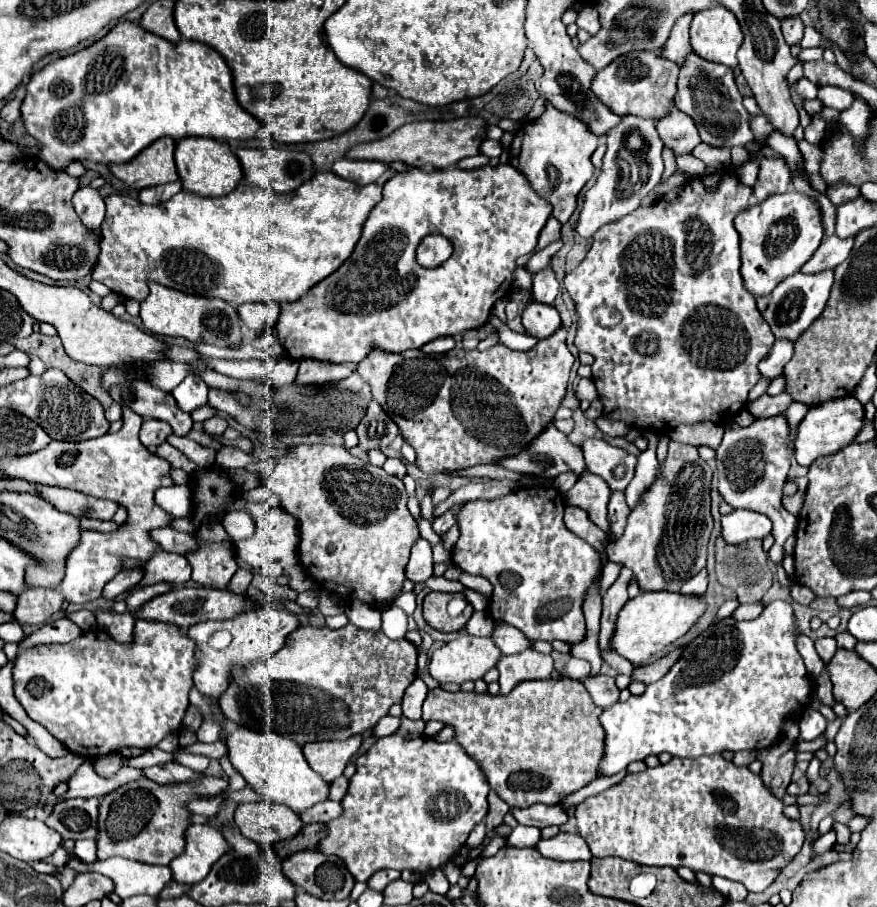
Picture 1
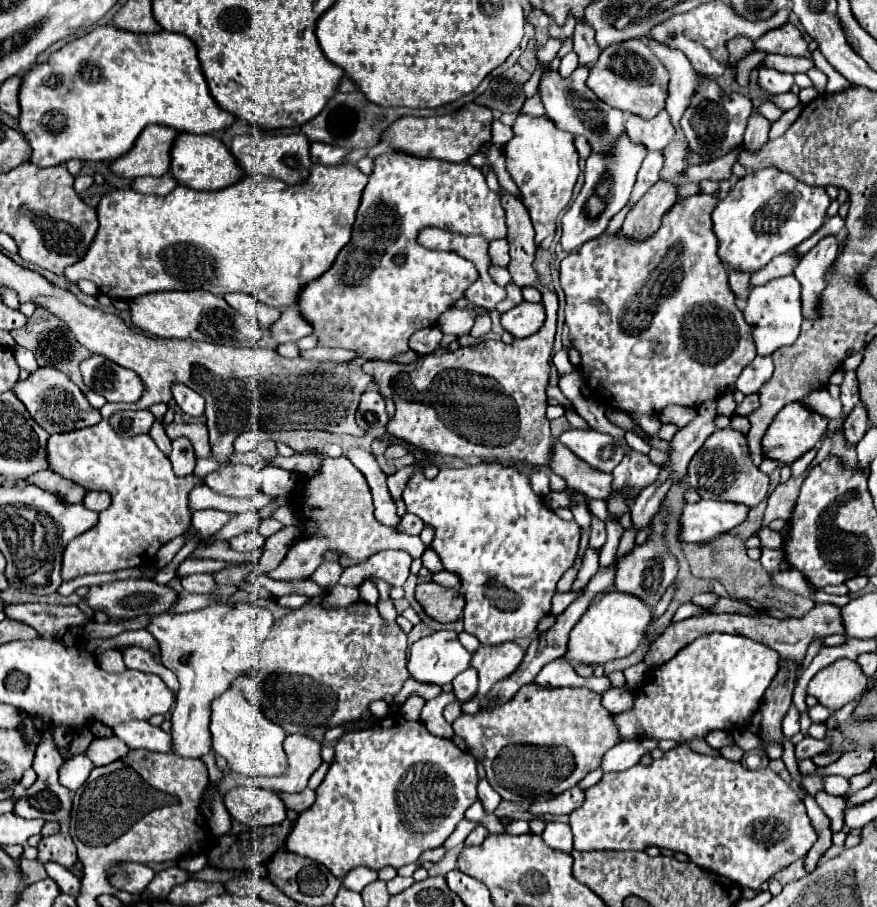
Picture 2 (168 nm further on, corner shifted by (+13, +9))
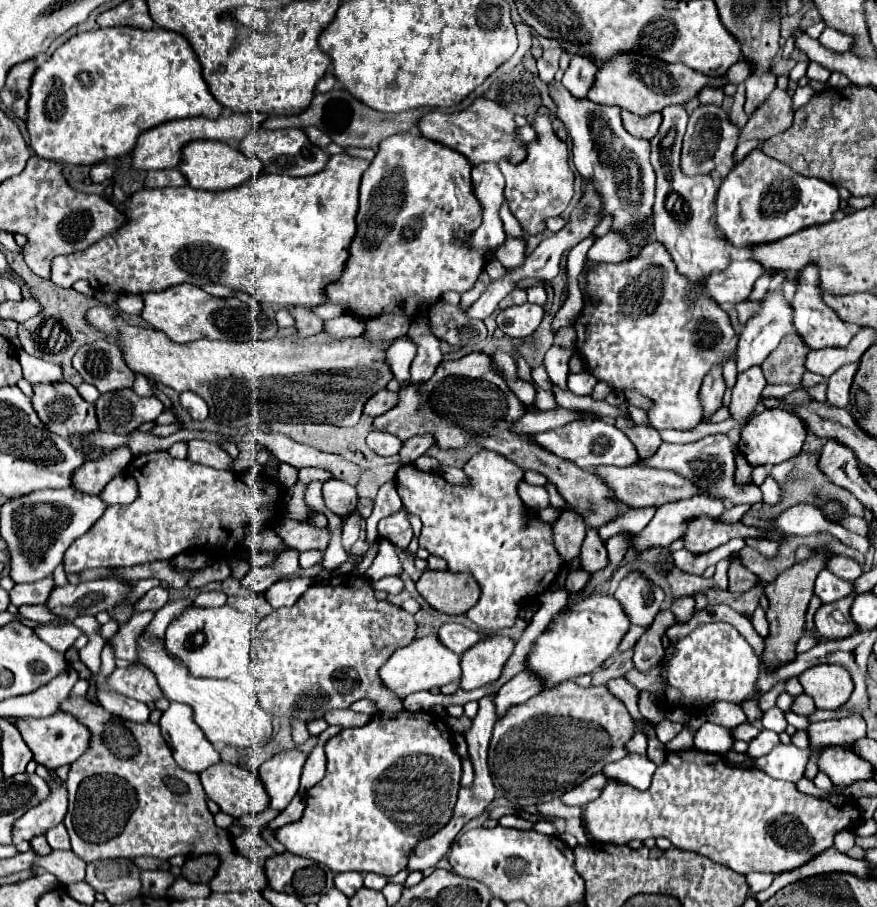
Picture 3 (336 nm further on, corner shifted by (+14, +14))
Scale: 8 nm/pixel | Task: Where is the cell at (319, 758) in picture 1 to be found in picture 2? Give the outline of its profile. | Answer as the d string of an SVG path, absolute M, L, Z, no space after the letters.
M290 734L284 740L284 750L288 754L288 772L280 778L260 778L256 784L272 792L300 792L308 786L310 776L322 764L322 744L304 736Z

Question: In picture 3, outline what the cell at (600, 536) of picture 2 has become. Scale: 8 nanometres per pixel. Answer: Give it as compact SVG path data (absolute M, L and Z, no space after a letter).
M587 529L587 537L583 541L579 559L581 559L581 567L589 573L591 571L601 571L601 569L605 569L605 565L609 565L605 543L599 539L595 529Z

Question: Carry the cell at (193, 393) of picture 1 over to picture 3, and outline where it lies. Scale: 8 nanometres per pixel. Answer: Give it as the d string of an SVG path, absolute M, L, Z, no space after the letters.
M191 391L181 393L181 405L189 411L189 415L193 417L193 421L205 421L207 415L209 415L205 401L199 395L191 393Z

